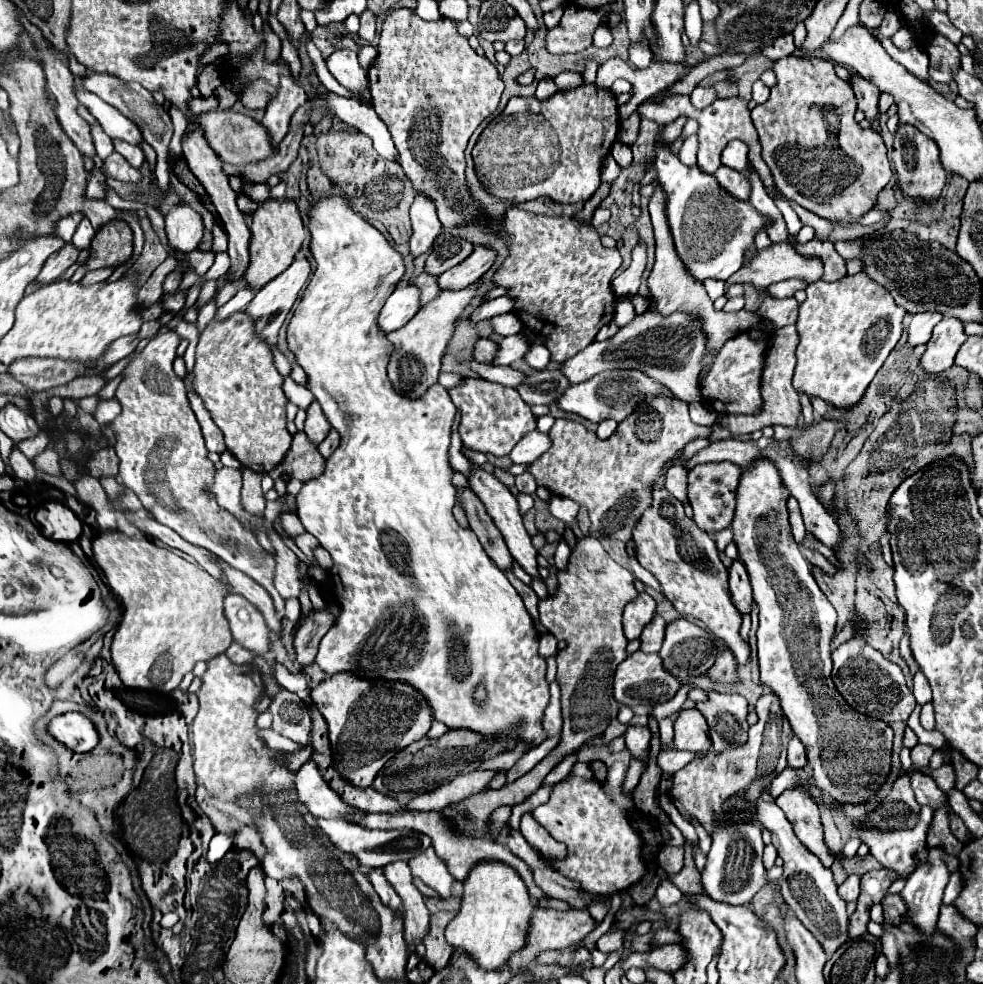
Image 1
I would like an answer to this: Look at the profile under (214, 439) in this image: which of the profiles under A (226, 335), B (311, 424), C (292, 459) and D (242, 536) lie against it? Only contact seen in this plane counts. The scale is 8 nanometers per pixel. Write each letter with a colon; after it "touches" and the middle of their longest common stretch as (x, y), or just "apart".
A: touches (209, 411)
B: apart
C: apart
D: touches (195, 415)

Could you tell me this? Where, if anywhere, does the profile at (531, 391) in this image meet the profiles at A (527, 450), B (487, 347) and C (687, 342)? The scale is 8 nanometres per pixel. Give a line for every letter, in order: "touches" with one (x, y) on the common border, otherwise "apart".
A: apart
B: apart
C: touches (565, 375)

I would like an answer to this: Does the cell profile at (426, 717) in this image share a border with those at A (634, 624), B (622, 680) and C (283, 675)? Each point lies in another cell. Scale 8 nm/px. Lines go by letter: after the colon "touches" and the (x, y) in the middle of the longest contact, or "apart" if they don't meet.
A: apart
B: apart
C: touches (311, 698)

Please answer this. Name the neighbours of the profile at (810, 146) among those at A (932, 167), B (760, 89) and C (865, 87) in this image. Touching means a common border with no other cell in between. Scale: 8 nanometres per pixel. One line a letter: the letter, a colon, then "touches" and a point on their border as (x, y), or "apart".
A: touches (890, 164)
B: touches (767, 99)
C: touches (854, 95)

